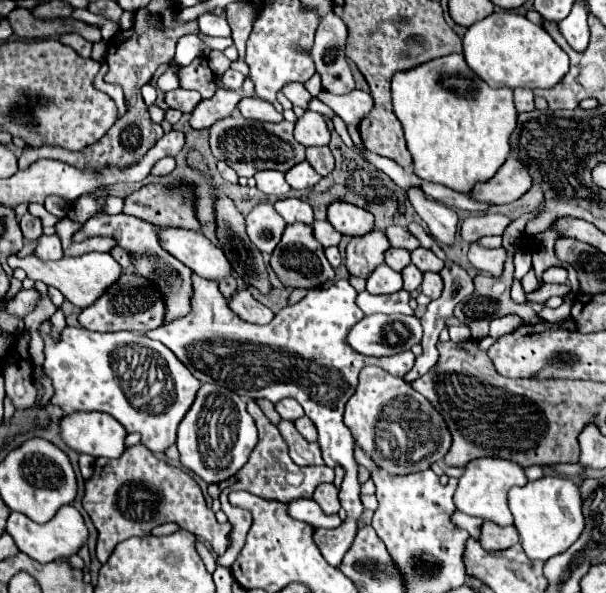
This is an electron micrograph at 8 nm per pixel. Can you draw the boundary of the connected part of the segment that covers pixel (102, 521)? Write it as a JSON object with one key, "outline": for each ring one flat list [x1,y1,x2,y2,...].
{"outline":[[133,445,127,447,125,453,119,459,105,459,99,457,93,467,91,479,85,481,85,495,83,495,83,509,89,513,99,539,97,539,97,559,99,563,105,563,111,555,111,551,117,547,117,543,129,539,129,537,141,537,149,535,153,527,161,523,177,523,181,529,191,531,195,537,205,539,217,555,223,555,229,547,229,533,231,533,231,523,219,523,215,519,215,513,205,505,205,497,201,493,201,487,189,477,183,469,173,467,161,459,157,459,145,445]]}

